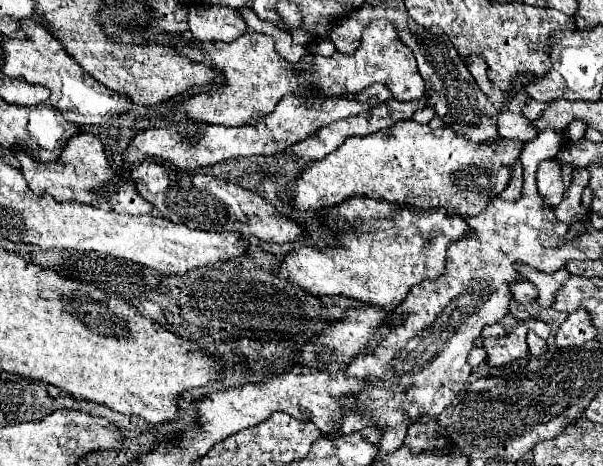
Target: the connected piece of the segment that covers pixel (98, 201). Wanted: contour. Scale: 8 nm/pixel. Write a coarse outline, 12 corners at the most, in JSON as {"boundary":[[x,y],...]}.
{"boundary":[[72,137],[62,165],[16,153],[36,195],[114,213],[144,215],[148,201],[130,181],[116,183],[104,145]]}

